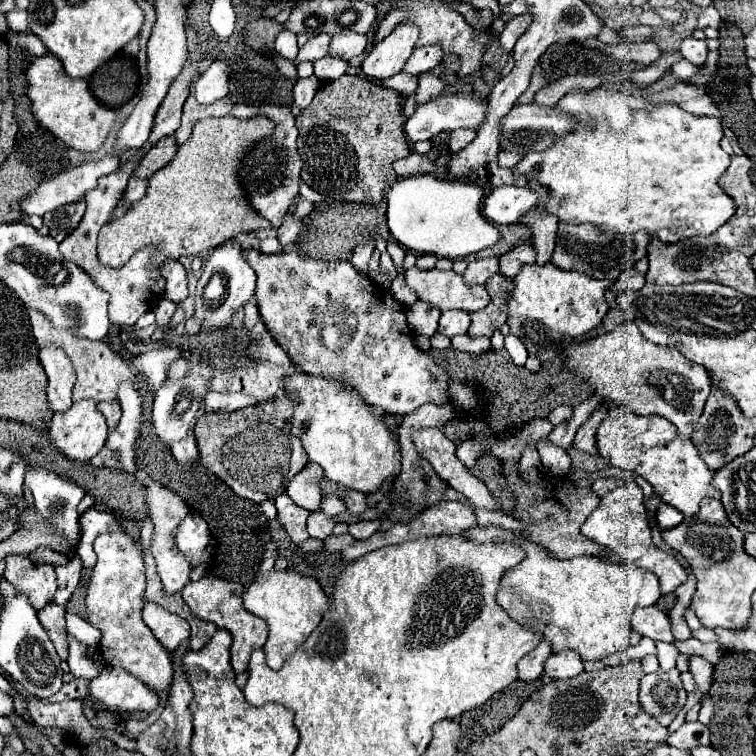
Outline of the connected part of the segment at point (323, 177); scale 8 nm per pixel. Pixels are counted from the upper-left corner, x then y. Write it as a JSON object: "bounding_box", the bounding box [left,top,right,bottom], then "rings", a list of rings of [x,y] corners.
{"bounding_box":[295,74,411,204],"rings":[[[343,74],[341,78],[321,84],[309,108],[305,108],[295,124],[299,128],[299,156],[303,160],[301,178],[307,186],[317,190],[323,196],[329,196],[337,202],[357,202],[357,204],[379,204],[383,200],[385,188],[397,180],[397,172],[393,172],[393,162],[409,156],[411,148],[405,138],[405,116],[401,112],[401,96],[383,88],[381,84],[363,80],[359,76]]]}

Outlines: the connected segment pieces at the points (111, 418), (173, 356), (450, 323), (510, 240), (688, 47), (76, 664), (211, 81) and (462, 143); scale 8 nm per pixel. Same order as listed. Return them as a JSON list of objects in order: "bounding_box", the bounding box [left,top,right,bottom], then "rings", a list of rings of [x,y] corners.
[{"bounding_box":[97,400,121,430],"rings":[[[117,400],[113,402],[107,402],[107,404],[97,404],[97,408],[103,412],[103,416],[107,418],[107,424],[109,424],[109,430],[113,430],[121,418],[121,406]]]},{"bounding_box":[131,344,183,388],"rings":[[[163,344],[159,348],[151,348],[149,352],[139,354],[135,360],[131,360],[131,370],[143,372],[149,380],[149,388],[159,388],[163,384],[163,380],[167,378],[167,370],[169,366],[179,360],[179,356],[183,354],[183,350],[179,346],[169,346]]]},{"bounding_box":[439,310,469,338],"rings":[[[447,310],[439,318],[439,332],[447,338],[453,338],[457,334],[467,334],[469,330],[469,314],[463,310]]]},{"bounding_box":[465,224,533,262],"rings":[[[509,224],[509,226],[497,226],[499,228],[499,232],[501,232],[501,240],[499,240],[499,244],[497,246],[493,246],[493,248],[487,248],[487,250],[481,250],[479,254],[471,254],[471,256],[467,256],[465,260],[469,262],[469,260],[477,260],[477,258],[489,258],[489,256],[503,256],[505,252],[509,252],[509,250],[513,250],[517,244],[523,244],[523,242],[533,242],[533,238],[531,238],[531,232],[529,232],[529,228],[525,226],[525,224]]]},{"bounding_box":[679,38,707,66],"rings":[[[685,38],[681,42],[679,52],[683,54],[685,60],[689,60],[693,66],[703,66],[707,60],[707,46],[705,40],[695,40],[695,38]]]},{"bounding_box":[67,636,99,680],"rings":[[[67,636],[67,642],[69,642],[67,664],[71,668],[71,674],[79,676],[79,678],[87,678],[87,680],[95,678],[99,674],[99,670],[95,670],[94,662],[89,658],[89,654],[87,654],[87,646],[81,644],[73,636]]]},{"bounding_box":[191,60,229,104],"rings":[[[223,60],[213,62],[213,64],[201,74],[201,78],[193,84],[191,92],[197,94],[197,96],[199,96],[199,102],[205,102],[205,104],[207,104],[207,102],[215,102],[215,100],[219,100],[219,98],[225,98],[225,96],[229,94],[229,66],[227,66]]]},{"bounding_box":[449,128,477,154],"rings":[[[459,128],[459,130],[453,130],[453,132],[451,132],[451,138],[449,138],[449,150],[451,150],[453,154],[457,154],[459,150],[463,150],[467,144],[473,142],[475,134],[477,134],[477,132],[471,130],[471,128]]]}]

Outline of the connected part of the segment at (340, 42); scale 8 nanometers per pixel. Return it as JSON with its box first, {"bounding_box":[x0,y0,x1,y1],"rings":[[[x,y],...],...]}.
{"bounding_box":[331,30,367,60],"rings":[[[343,30],[331,38],[331,56],[341,60],[351,60],[359,54],[363,54],[367,46],[367,36],[357,34],[353,30]]]}

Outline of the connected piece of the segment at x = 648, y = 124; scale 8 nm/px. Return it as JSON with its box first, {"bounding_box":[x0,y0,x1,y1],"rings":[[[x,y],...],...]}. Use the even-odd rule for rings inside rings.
{"bounding_box":[513,88,735,242],"rings":[[[605,88],[591,92],[569,92],[557,102],[555,108],[579,116],[591,116],[595,124],[577,128],[545,152],[525,154],[513,172],[535,184],[547,186],[547,212],[555,214],[561,222],[589,222],[599,226],[605,234],[635,234],[643,230],[657,236],[661,242],[681,242],[685,238],[711,236],[735,214],[733,200],[729,200],[717,184],[717,178],[731,162],[731,156],[719,146],[719,140],[723,138],[719,118],[693,116],[669,102],[657,104],[627,90],[615,92]]]}

